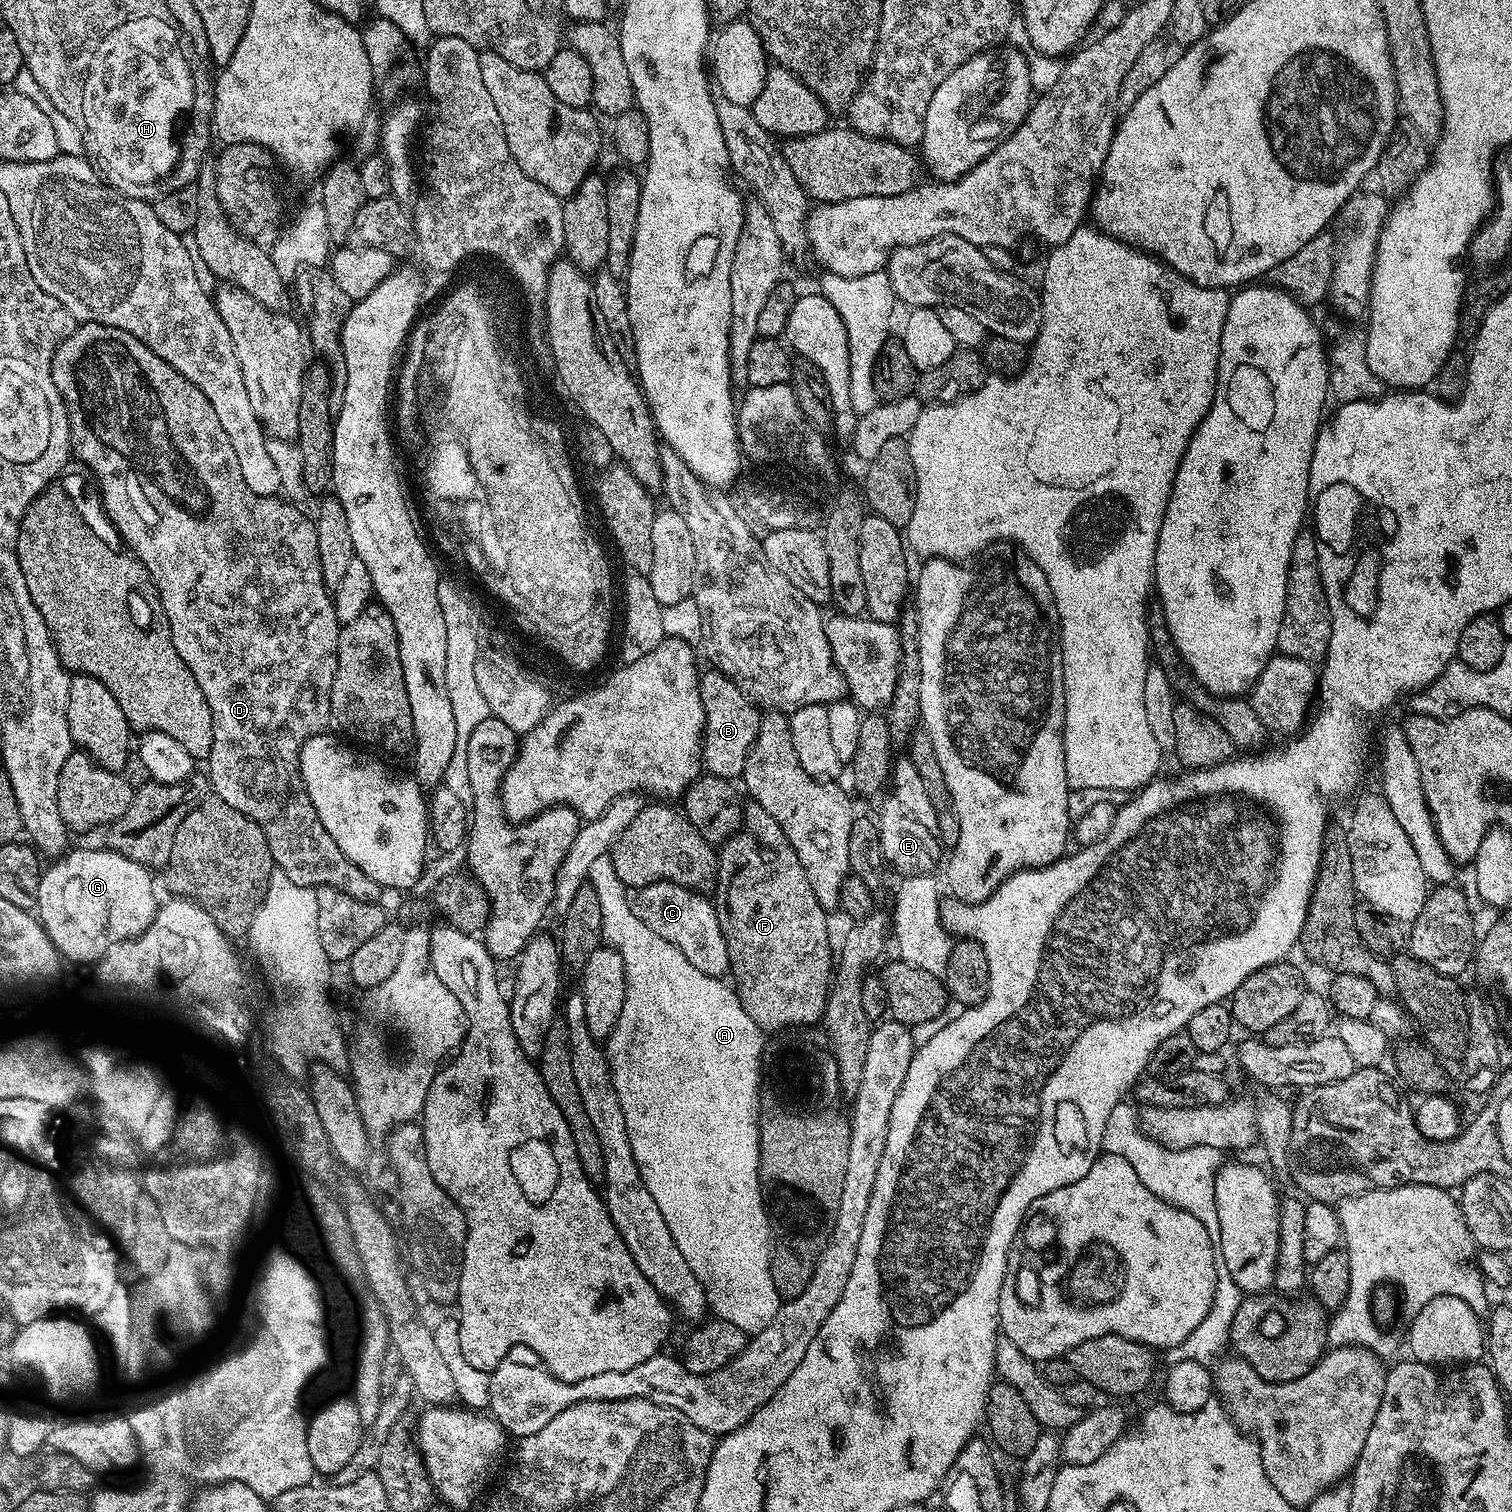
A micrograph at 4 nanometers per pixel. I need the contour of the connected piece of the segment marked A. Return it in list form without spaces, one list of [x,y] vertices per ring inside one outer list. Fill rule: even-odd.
[[[611,855],[603,856],[593,862],[588,871],[587,883],[594,886],[595,892],[598,893],[598,899],[602,901],[602,934],[604,935],[604,940],[607,941],[610,947],[612,947],[612,949],[614,949],[622,958],[622,962],[624,963],[624,977],[628,983],[628,989],[624,995],[624,1005],[620,1011],[620,1017],[618,1018],[616,1027],[613,1028],[610,1033],[610,1039],[612,1039],[612,1041],[610,1041],[609,1044],[606,1044],[606,1048],[610,1053],[614,1090],[618,1090],[618,1102],[622,1102],[622,1114],[626,1114],[626,1130],[630,1134],[630,1150],[634,1150],[634,1158],[638,1162],[638,1166],[642,1170],[642,1178],[646,1182],[646,1190],[650,1190],[650,1194],[654,1194],[654,1202],[658,1202],[658,1210],[662,1210],[662,1218],[666,1218],[666,1226],[670,1226],[670,1234],[674,1234],[674,1242],[678,1242],[678,1250],[682,1250],[682,1258],[686,1258],[686,1262],[690,1262],[690,1270],[694,1270],[698,1282],[704,1287],[705,1292],[708,1293],[711,1315],[717,1320],[725,1320],[734,1326],[738,1326],[738,1330],[742,1330],[743,1332],[749,1334],[758,1333],[763,1330],[774,1317],[776,1317],[782,1303],[778,1290],[774,1290],[774,1278],[772,1277],[774,1228],[770,1223],[770,1212],[766,1207],[766,1196],[764,1200],[763,1194],[765,1195],[765,1193],[762,1191],[762,1185],[760,1183],[760,1094],[762,1091],[762,1080],[760,1084],[760,1055],[764,1052],[765,1037],[762,1035],[760,1027],[750,1018],[750,1014],[746,1014],[746,1010],[742,1006],[740,997],[737,996],[735,987],[733,987],[731,983],[723,984],[725,981],[719,976],[702,974],[702,970],[698,970],[693,966],[693,964],[686,959],[686,954],[682,954],[682,950],[678,950],[678,946],[674,942],[666,942],[666,938],[661,938],[660,935],[654,934],[654,930],[650,930],[650,926],[646,926],[646,922],[642,922],[641,919],[638,918],[638,914],[634,914],[629,889],[625,888],[622,878],[618,878],[618,870],[614,870],[614,862],[612,861]]]

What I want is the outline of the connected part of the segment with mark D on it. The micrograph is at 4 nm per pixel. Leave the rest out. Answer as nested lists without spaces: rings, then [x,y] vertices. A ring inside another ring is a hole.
[[[77,323],[71,334],[56,347],[52,355],[52,377],[54,386],[58,386],[60,397],[68,411],[70,422],[71,455],[76,456],[92,471],[96,479],[95,487],[108,514],[112,525],[120,533],[120,539],[130,549],[133,556],[138,557],[146,566],[150,578],[156,583],[160,592],[160,601],[170,626],[170,634],[174,642],[174,650],[190,666],[190,674],[202,686],[202,694],[206,694],[206,702],[210,706],[210,714],[214,718],[214,746],[206,761],[208,776],[212,779],[212,788],[217,797],[236,810],[257,820],[268,838],[271,846],[272,859],[275,867],[294,878],[299,884],[341,888],[351,896],[363,900],[375,897],[377,883],[371,879],[355,861],[348,859],[338,842],[330,836],[330,830],[322,824],[318,810],[314,810],[314,802],[310,802],[310,794],[300,777],[300,745],[310,736],[319,736],[332,720],[332,683],[338,670],[338,642],[340,641],[341,622],[336,616],[332,592],[324,584],[322,566],[318,558],[318,534],[313,517],[303,516],[295,503],[281,498],[276,494],[265,494],[250,490],[242,479],[242,470],[238,466],[238,454],[234,454],[234,446],[226,430],[222,430],[222,422],[218,422],[218,414],[214,414],[214,406],[206,398],[206,394],[194,386],[185,376],[180,374],[170,362],[158,358],[154,350],[150,350],[138,338],[126,334],[126,330],[118,330],[105,324]]]

